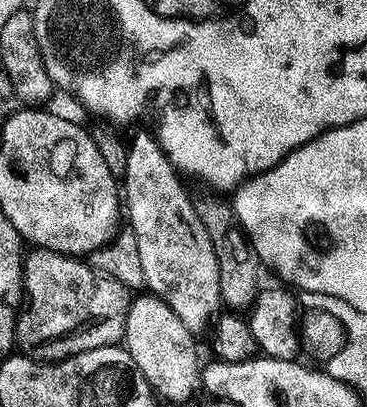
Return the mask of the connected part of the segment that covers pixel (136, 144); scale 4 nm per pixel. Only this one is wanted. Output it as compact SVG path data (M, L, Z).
M141 131L133 140L128 140L125 153L125 174L123 176L123 203L127 208L128 226L132 228L138 242L140 264L143 265L143 277L145 278L144 286L173 310L175 317L179 317L179 321L183 321L183 325L188 331L200 333L205 326L206 330L214 322L215 316L223 307L221 294L219 293L219 261L215 261L215 249L211 245L211 237L207 237L207 229L203 229L203 221L199 221L199 213L194 200L189 200L189 195L185 192L185 187L181 182L183 182L182 176L170 165L169 159L166 158L161 147L157 144L156 138L150 132L148 135L147 132Z

